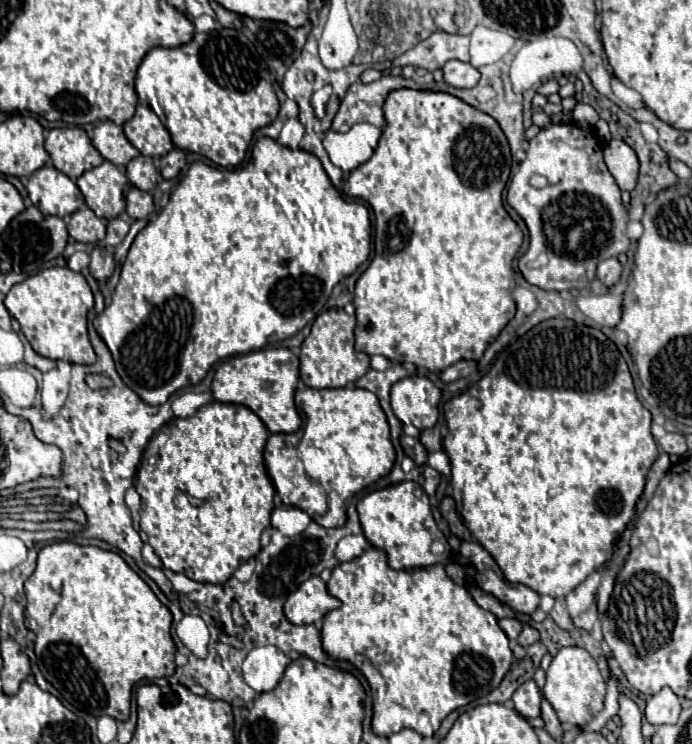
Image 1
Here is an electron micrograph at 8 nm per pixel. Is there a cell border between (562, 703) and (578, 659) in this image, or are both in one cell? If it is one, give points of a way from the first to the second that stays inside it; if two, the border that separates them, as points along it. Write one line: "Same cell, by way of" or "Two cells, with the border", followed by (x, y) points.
Same cell, by way of (577, 700), (575, 669)

